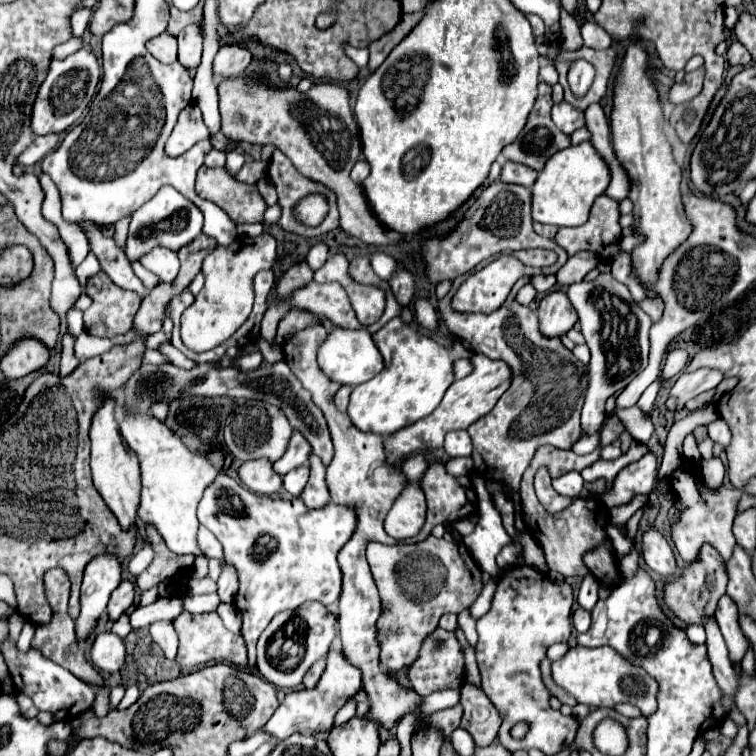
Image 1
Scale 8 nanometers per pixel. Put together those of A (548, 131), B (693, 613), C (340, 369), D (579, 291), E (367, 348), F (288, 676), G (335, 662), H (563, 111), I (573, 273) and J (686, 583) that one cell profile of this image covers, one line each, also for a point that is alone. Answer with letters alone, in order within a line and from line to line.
A
B J
C E
D
F
G
H
I

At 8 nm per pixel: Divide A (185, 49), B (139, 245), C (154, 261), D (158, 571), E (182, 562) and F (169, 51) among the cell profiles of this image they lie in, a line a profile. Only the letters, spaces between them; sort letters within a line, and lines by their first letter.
A
B
C
D E
F

